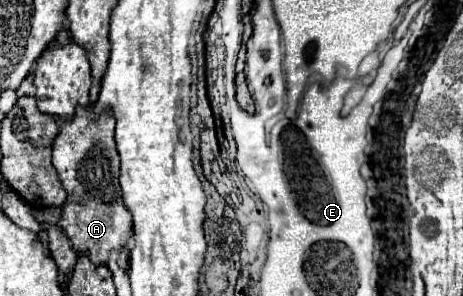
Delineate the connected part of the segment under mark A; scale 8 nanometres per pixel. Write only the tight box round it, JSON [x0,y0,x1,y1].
[52,108,132,264]

